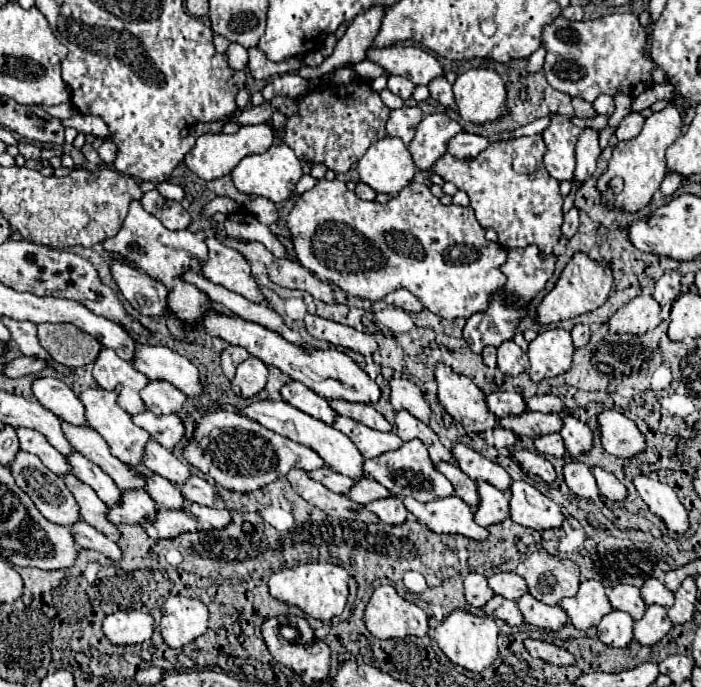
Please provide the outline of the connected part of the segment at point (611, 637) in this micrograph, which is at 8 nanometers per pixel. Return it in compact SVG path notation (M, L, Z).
M612 610L598 624L598 638L608 646L624 648L634 638L632 630L634 630L632 616L628 616L628 612L622 610Z

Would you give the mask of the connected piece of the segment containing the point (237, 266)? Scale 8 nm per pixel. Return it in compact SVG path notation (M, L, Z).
M214 236L208 238L208 264L204 264L202 274L210 282L240 294L250 302L266 304L266 298L260 292L246 258L238 250L226 248Z

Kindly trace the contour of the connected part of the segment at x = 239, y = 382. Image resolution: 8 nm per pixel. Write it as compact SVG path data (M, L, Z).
M250 356L238 366L236 376L232 380L232 390L244 398L252 398L266 386L266 380L268 366L262 360Z

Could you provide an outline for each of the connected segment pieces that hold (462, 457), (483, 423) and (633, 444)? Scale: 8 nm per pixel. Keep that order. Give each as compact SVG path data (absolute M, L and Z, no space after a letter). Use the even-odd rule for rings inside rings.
M460 442L452 444L452 456L454 456L456 464L462 468L462 472L468 474L472 480L488 480L492 486L500 488L502 492L508 490L508 484L512 482L512 478L496 462L484 458L482 454L478 454L476 450L472 450Z
M438 364L434 376L440 404L468 432L484 432L500 426L500 420L486 408L484 392L468 376L456 374L446 364Z
M602 410L598 414L598 424L600 424L602 446L606 448L606 452L620 458L630 458L644 450L646 444L640 430L622 412Z

